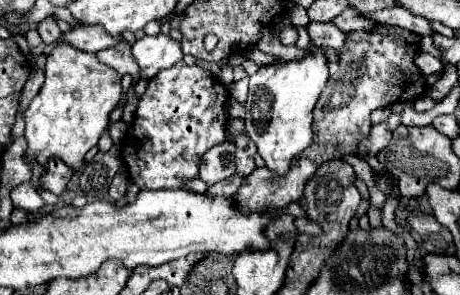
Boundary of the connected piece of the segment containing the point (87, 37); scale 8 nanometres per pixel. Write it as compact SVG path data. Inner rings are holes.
M80 26L76 30L68 30L62 36L64 42L70 42L72 46L86 50L86 52L100 52L106 48L114 48L122 38L106 34L102 26Z

